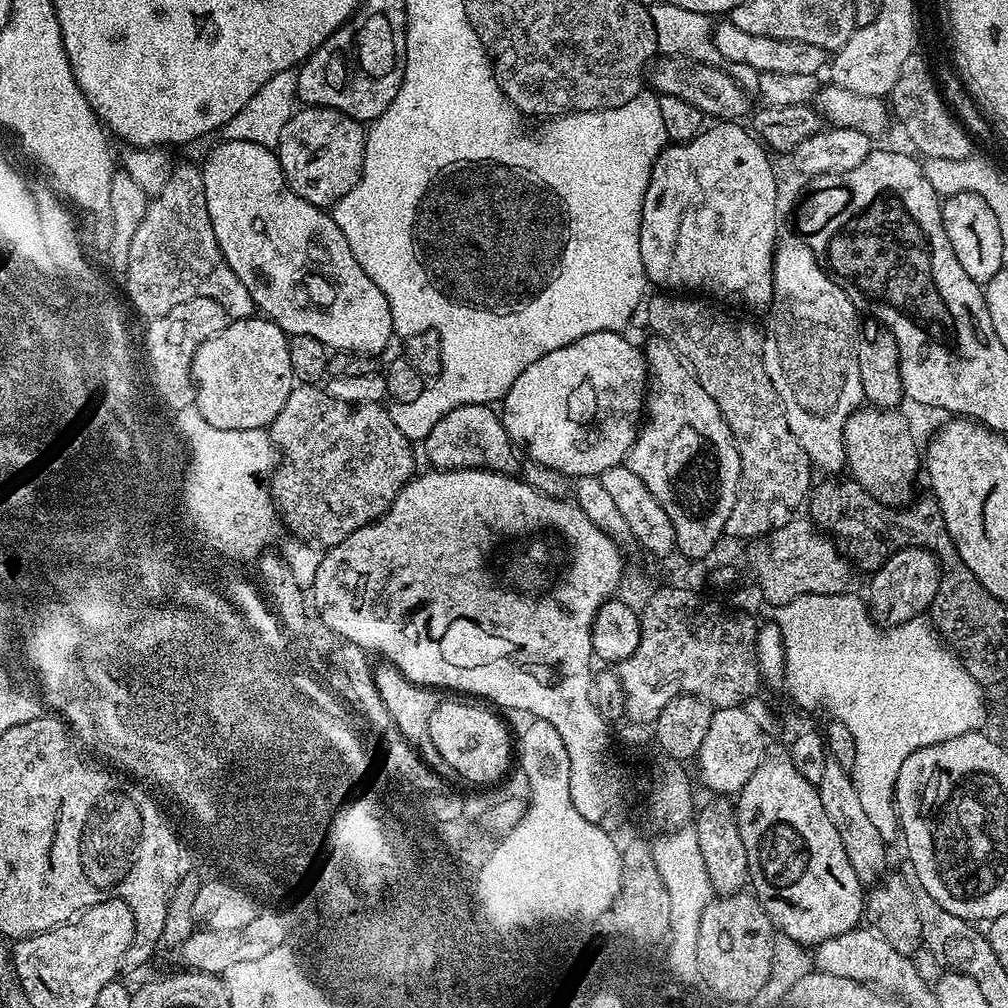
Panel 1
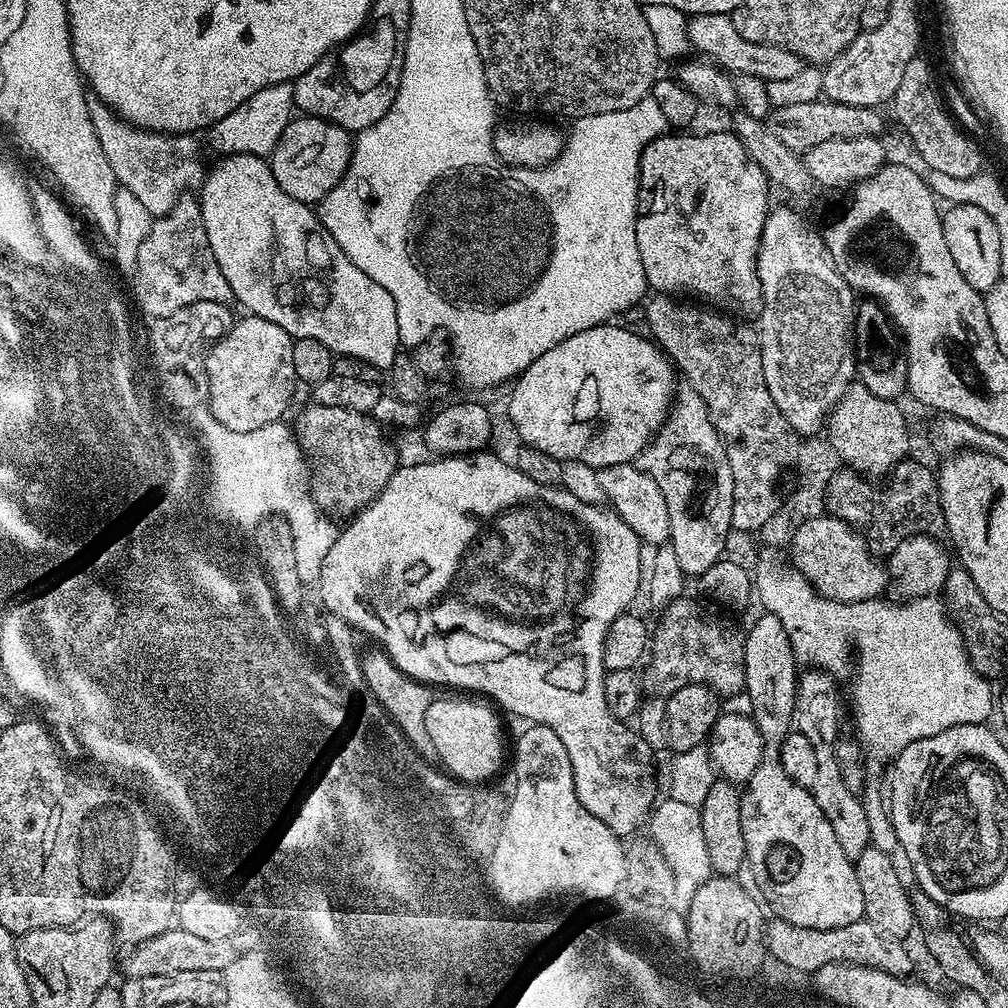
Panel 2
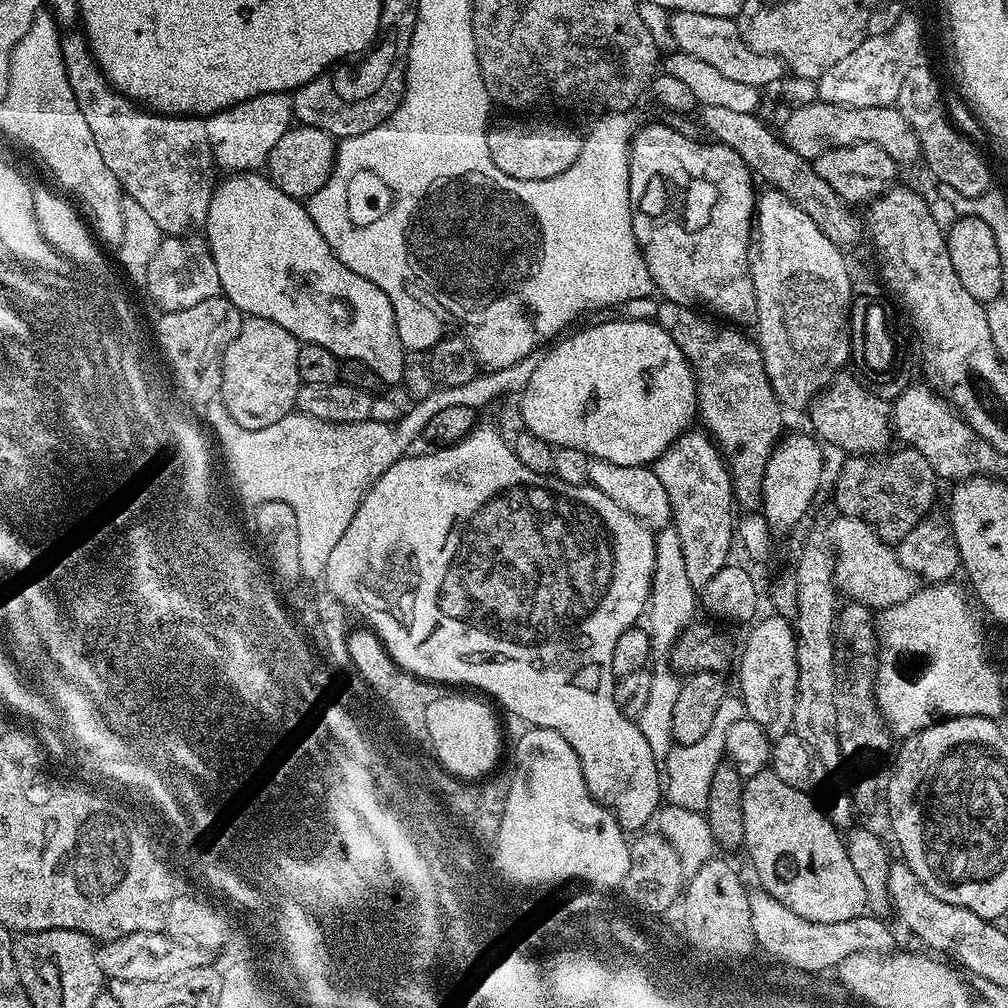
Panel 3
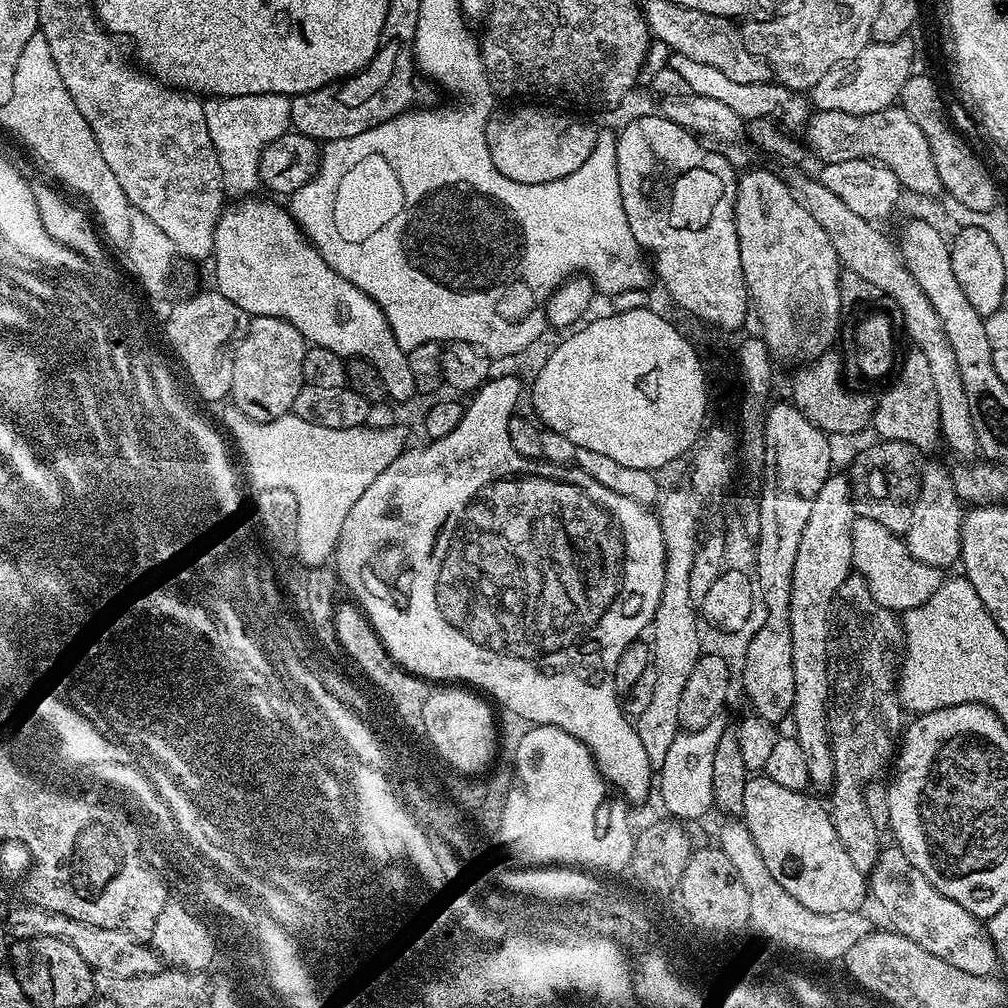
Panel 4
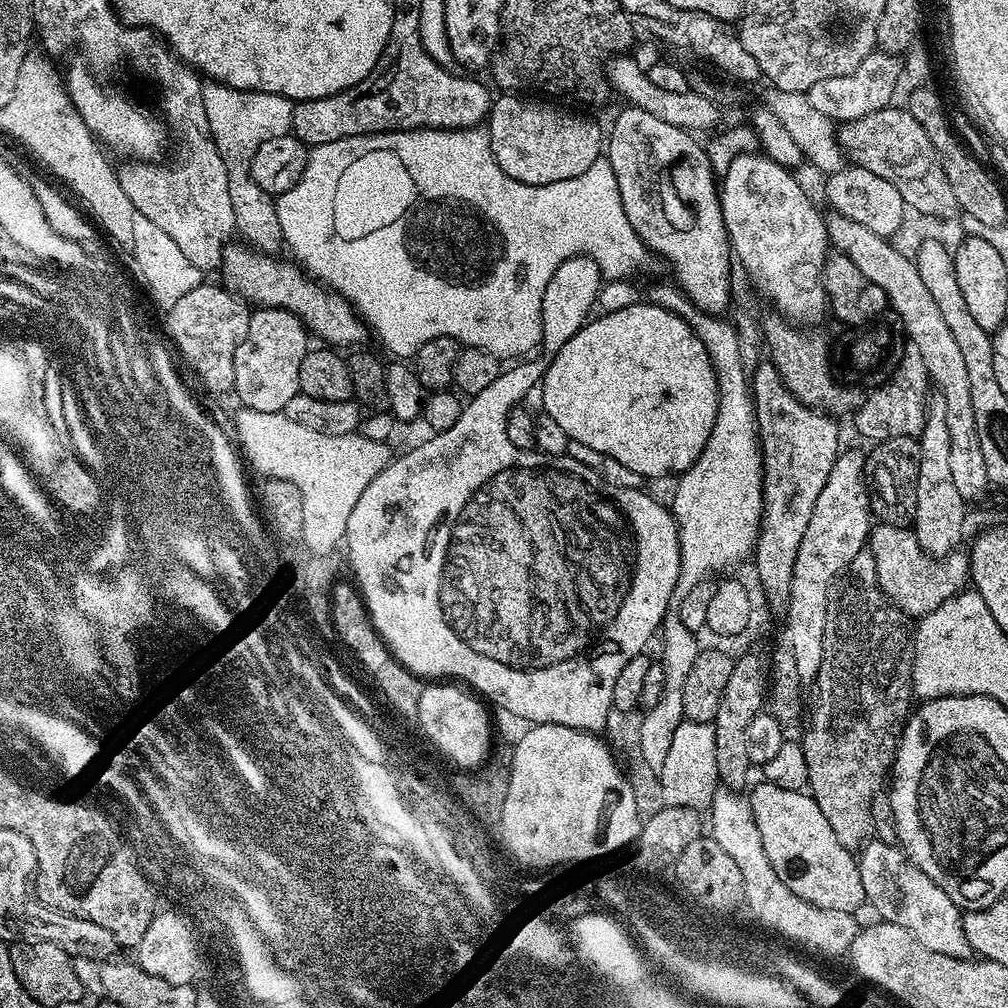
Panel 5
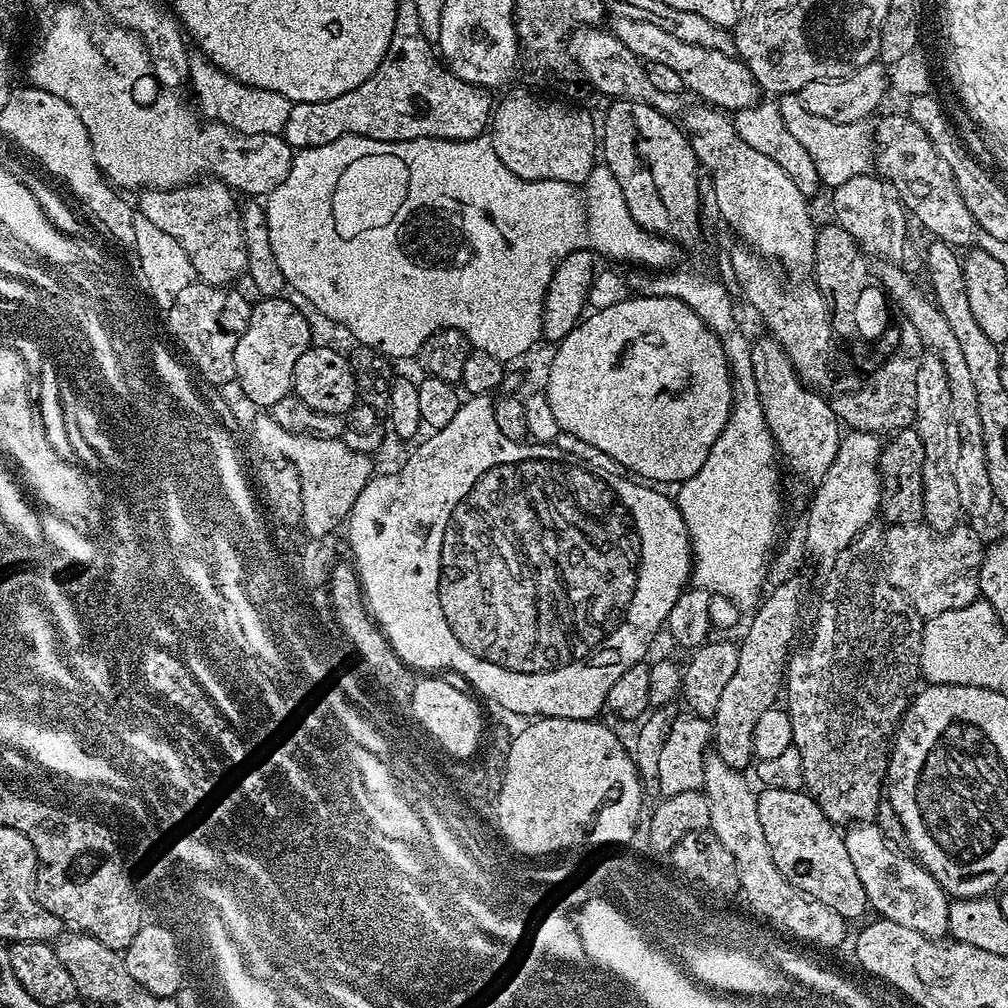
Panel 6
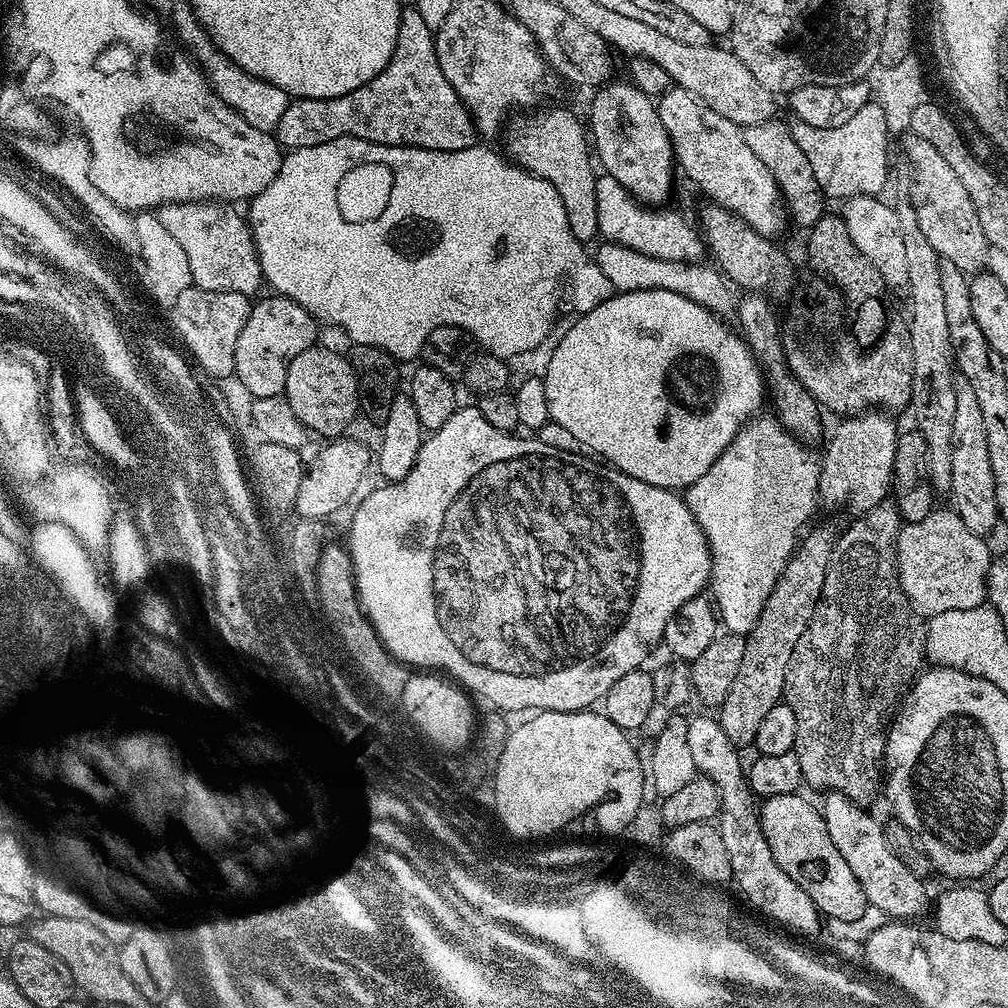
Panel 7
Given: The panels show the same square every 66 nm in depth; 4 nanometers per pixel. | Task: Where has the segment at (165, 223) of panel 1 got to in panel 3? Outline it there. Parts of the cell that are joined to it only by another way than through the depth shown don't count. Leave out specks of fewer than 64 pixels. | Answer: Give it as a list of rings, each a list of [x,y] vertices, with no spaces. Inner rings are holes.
[[[200,234],[165,235],[154,258],[150,258],[146,292],[151,303],[153,300],[164,312],[186,310],[190,306],[198,306],[198,302],[206,302],[206,298],[221,295],[218,266],[214,266],[207,239]]]

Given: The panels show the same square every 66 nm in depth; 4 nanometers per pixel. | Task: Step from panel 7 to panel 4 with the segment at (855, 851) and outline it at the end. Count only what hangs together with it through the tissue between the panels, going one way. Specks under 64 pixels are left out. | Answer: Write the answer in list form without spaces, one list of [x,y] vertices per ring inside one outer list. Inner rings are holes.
[[[881,847],[866,884],[871,899],[872,896],[876,899],[877,906],[892,923],[889,925],[910,938],[910,942],[918,942],[922,950],[930,950],[930,954],[942,958],[942,962],[950,962],[950,966],[958,966],[958,970],[966,970],[966,974],[991,976],[997,971],[996,948],[981,921],[970,914],[970,910],[958,906],[958,902],[946,898],[938,889],[930,886],[926,874],[922,874],[922,870],[914,870],[910,858],[906,858],[900,848]]]

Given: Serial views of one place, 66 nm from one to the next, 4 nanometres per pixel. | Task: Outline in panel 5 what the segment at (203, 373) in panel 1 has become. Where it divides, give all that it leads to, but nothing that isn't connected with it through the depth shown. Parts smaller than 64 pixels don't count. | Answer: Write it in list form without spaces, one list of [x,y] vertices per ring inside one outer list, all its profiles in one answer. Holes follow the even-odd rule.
[[[257,307],[252,312],[246,338],[234,354],[234,396],[250,410],[262,410],[262,414],[283,412],[286,402],[300,391],[298,370],[302,370],[302,358],[310,350],[310,333],[294,314],[281,308]]]

